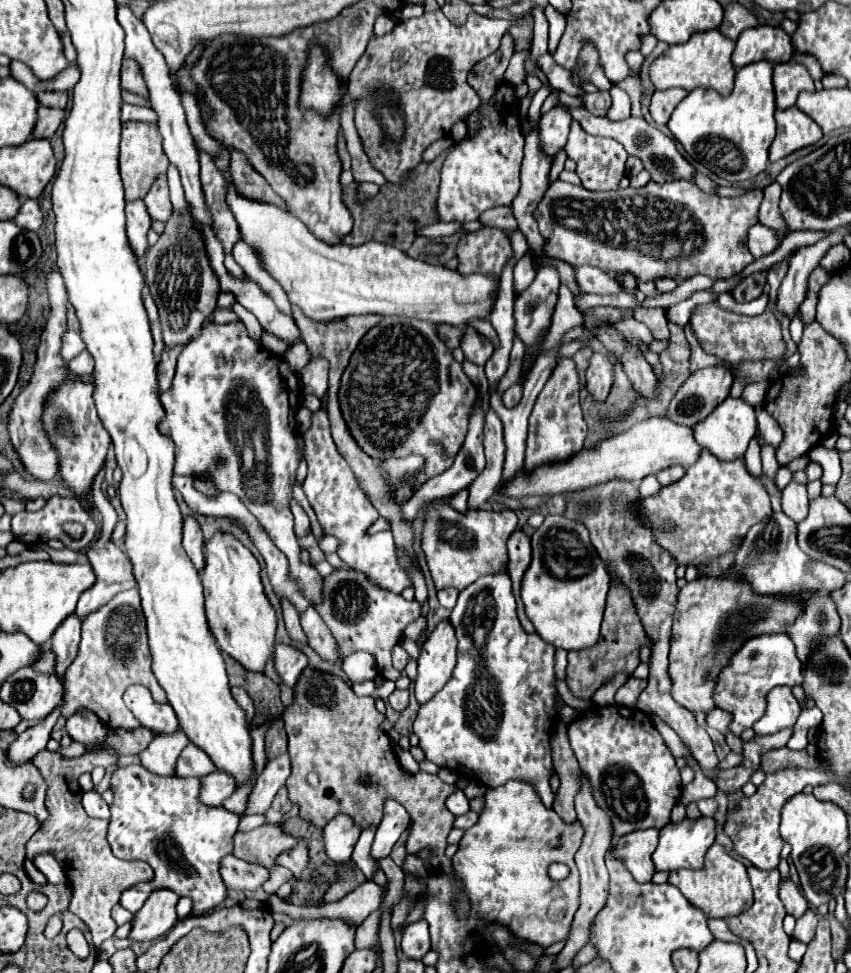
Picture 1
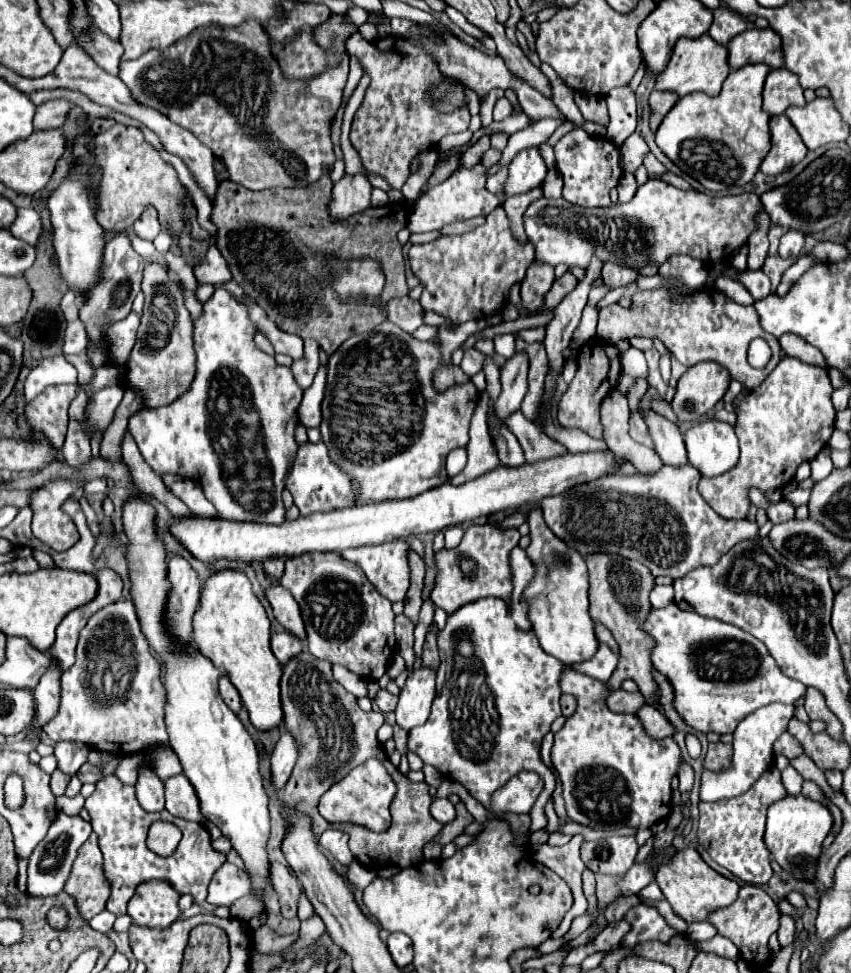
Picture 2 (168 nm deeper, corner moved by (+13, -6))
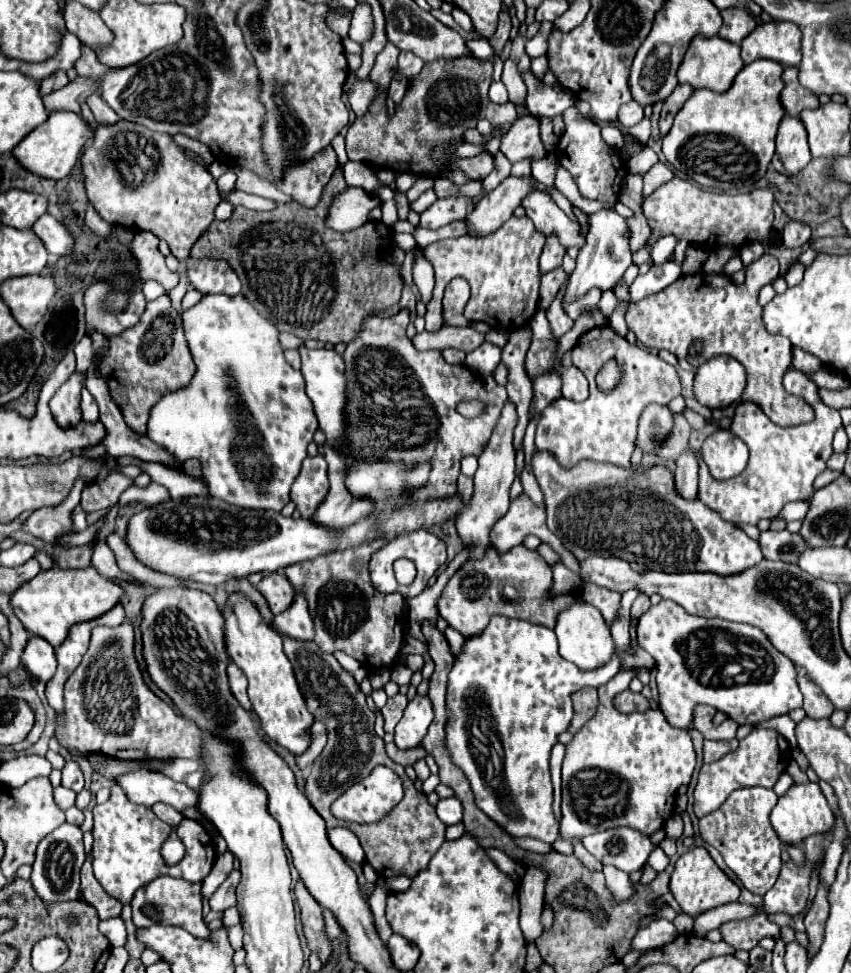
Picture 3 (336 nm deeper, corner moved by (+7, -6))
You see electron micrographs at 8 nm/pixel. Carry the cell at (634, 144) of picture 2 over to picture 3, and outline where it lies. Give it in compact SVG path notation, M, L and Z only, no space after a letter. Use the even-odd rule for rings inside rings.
M645 118L645 120L643 120L639 126L633 126L629 132L631 132L631 134L633 134L633 136L639 140L639 142L647 143L651 136L650 120Z

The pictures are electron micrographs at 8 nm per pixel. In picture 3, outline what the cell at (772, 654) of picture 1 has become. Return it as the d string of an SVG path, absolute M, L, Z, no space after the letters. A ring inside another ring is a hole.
M673 600L651 606L637 624L637 642L657 662L659 706L675 728L691 728L699 704L713 706L737 724L759 724L803 706L797 672L755 626L719 618L699 618ZM701 644L715 656L715 674L701 674Z

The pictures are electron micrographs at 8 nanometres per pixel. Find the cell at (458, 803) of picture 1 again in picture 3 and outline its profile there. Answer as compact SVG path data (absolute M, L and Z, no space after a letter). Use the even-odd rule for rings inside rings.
M445 798L445 800L439 800L439 804L437 804L437 816L439 816L441 822L447 824L447 826L459 824L461 818L463 818L461 802L459 802L457 798Z

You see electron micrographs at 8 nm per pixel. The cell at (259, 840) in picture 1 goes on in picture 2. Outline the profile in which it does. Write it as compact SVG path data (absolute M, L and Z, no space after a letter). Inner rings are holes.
M271 862L271 884L273 890L279 894L281 902L281 912L287 920L297 916L297 902L301 896L301 884L299 880L289 872L289 868Z

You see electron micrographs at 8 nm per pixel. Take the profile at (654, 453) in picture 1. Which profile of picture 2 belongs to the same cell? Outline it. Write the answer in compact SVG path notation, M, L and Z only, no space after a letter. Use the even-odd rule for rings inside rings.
M611 450L607 452L585 452L567 454L551 460L523 464L519 468L499 466L467 484L453 486L443 484L407 500L387 500L377 504L355 504L331 512L315 512L285 520L283 524L255 524L255 522L233 522L223 518L199 518L195 514L187 518L175 518L169 532L191 552L193 558L213 564L215 560L235 562L263 562L267 558L293 558L307 552L341 552L357 546L375 546L393 542L403 536L415 536L425 532L439 532L455 524L463 524L481 516L489 516L501 510L515 510L527 504L539 504L545 496L563 494L565 490L595 480L603 474L615 472L615 460Z

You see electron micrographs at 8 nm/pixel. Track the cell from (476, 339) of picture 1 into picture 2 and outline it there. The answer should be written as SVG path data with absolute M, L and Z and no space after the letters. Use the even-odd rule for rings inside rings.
M469 348L469 350L465 350L465 356L463 356L463 362L459 364L459 368L461 368L467 376L475 376L477 372L483 370L483 360L485 360L485 358L487 358L487 356L485 356L483 352L477 352L477 350Z

